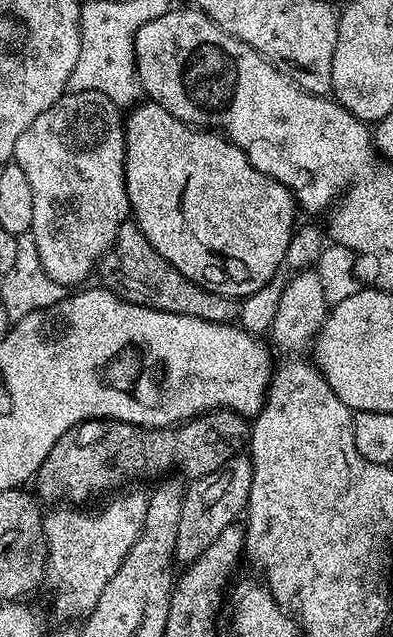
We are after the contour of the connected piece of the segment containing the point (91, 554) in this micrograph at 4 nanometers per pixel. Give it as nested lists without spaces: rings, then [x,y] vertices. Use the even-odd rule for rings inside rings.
[[[133,489],[113,497],[102,509],[88,513],[85,507],[53,507],[44,514],[43,531],[47,538],[47,585],[57,592],[57,613],[61,617],[84,619],[99,603],[103,587],[115,579],[115,571],[127,559],[139,531],[143,531],[143,519],[147,519],[149,493]]]

